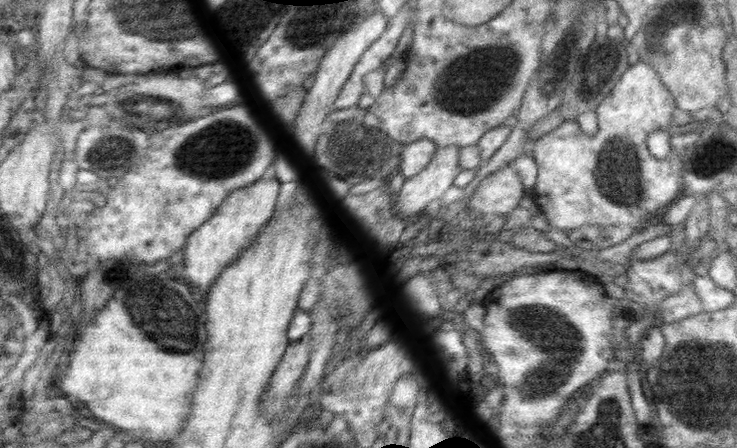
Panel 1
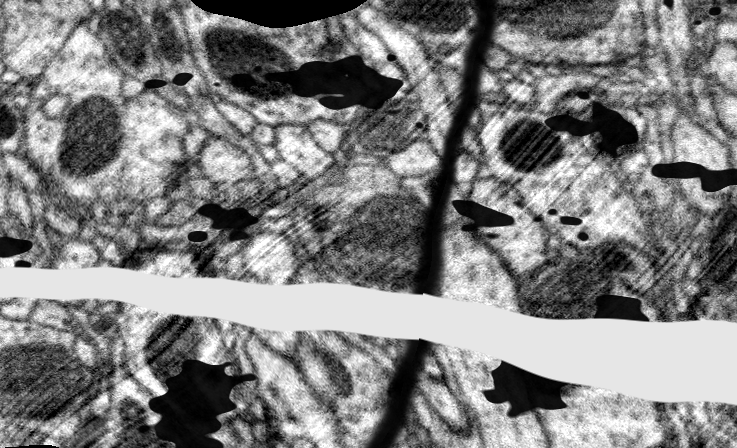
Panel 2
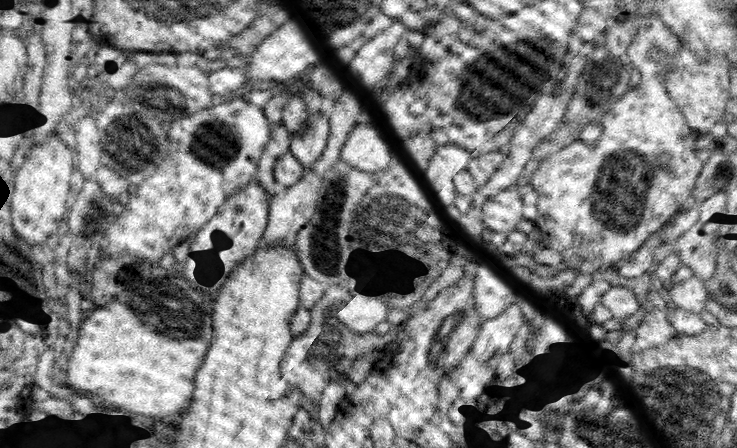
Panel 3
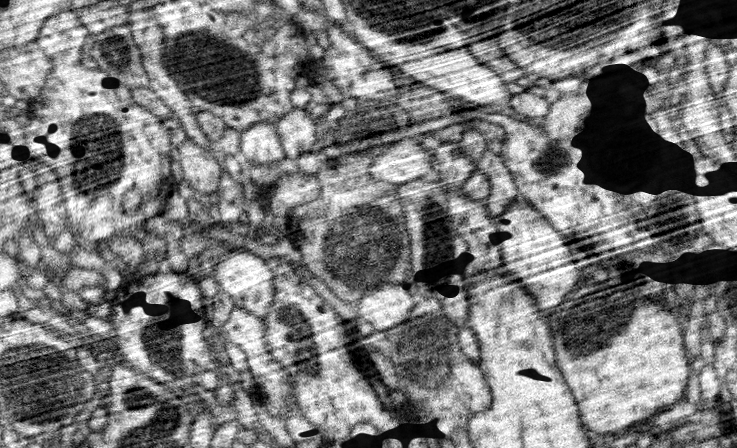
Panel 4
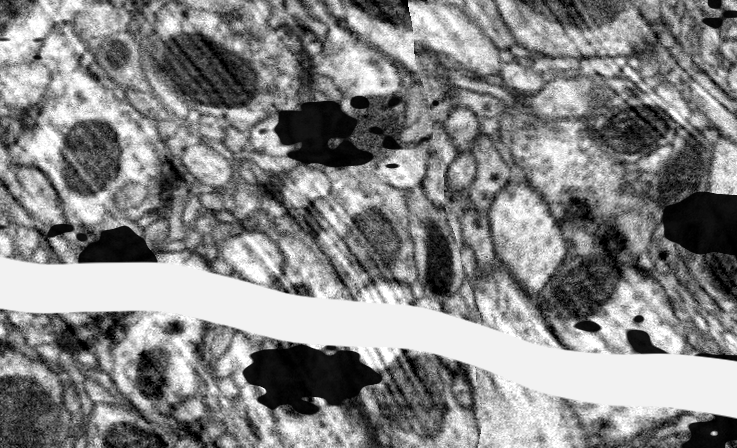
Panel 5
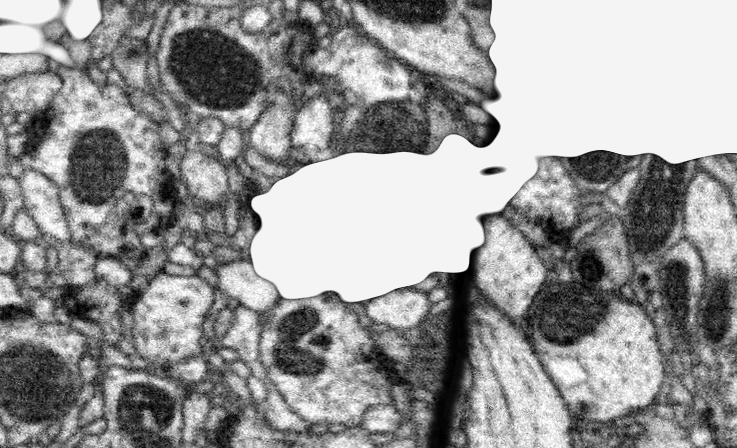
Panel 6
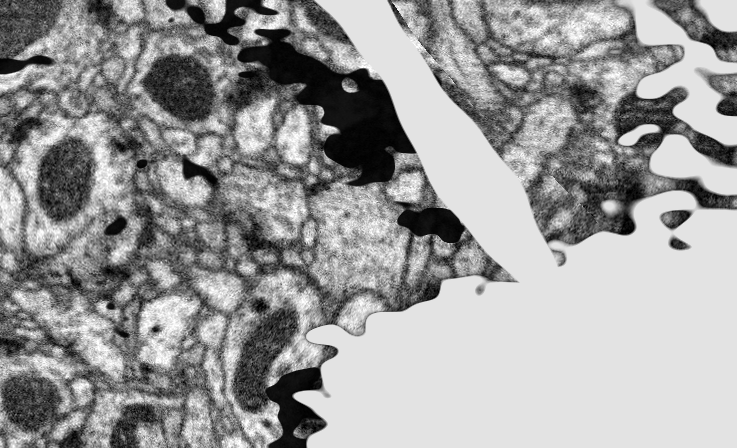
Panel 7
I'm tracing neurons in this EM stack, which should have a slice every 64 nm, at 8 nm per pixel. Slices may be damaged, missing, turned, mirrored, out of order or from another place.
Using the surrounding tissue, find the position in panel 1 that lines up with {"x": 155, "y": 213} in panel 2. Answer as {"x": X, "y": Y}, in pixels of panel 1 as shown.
{"x": 557, "y": 240}

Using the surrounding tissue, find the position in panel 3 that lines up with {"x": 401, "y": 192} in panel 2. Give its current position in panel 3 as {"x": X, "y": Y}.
{"x": 383, "y": 189}

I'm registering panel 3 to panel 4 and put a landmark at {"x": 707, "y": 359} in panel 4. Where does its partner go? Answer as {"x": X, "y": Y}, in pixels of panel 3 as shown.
{"x": 46, "y": 351}

